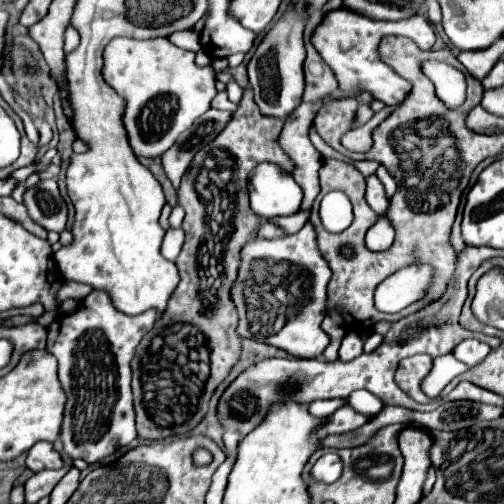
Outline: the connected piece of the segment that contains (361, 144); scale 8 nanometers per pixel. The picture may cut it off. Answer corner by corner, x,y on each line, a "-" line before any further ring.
387,106
385,110
377,112
365,126
347,132
343,136
343,140
341,140
343,146
349,148
349,150
369,150
371,148
371,132
373,132
373,128
377,128
391,112
393,112
393,106

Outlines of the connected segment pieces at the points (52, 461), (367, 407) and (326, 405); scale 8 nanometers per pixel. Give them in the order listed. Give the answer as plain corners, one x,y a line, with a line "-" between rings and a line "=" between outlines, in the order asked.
39,442
35,444
35,448
29,450
27,454
27,468
31,472
41,472
45,468
51,468
51,470
57,470
63,466
63,460
61,460
61,454
53,448
53,444
47,444
47,442
=
357,390
357,392
353,392
353,394
349,396
349,404
351,404
357,412
363,412
363,414
367,414
367,416
375,416
375,412
379,412
379,410
385,408
385,404
383,404
375,394
371,394
371,392
367,392
367,390
=
333,398
333,400
315,400
315,402
309,404
309,412
311,412
313,416
323,418
323,416
329,416
331,412
335,412
337,408
345,406
345,404
347,404
347,400
343,400
343,398

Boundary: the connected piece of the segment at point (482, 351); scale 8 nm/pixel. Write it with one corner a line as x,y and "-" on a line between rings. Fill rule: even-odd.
469,338
463,340
457,348
455,348
455,358
469,364
469,366
475,366
479,362
485,360
485,356
491,352
491,348
485,344
485,342
479,342
475,338

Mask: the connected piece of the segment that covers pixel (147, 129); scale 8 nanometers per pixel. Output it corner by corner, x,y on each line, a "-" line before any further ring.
115,38
105,48
105,68
103,78
109,82
119,96
125,96
125,128
129,134
129,144
135,156
157,158
167,152
181,132
185,132
201,114
211,108
211,100
215,98
215,70
213,66
197,66
195,52
175,48
167,38
153,38
153,40
133,40
133,38

